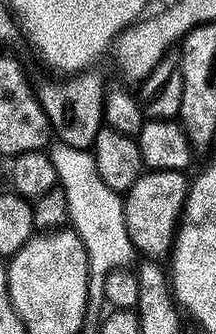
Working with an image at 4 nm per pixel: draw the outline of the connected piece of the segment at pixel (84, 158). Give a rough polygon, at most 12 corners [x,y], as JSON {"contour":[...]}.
{"contour":[[56,142],[50,155],[71,231],[88,259],[89,301],[138,256],[124,196],[89,149]]}

